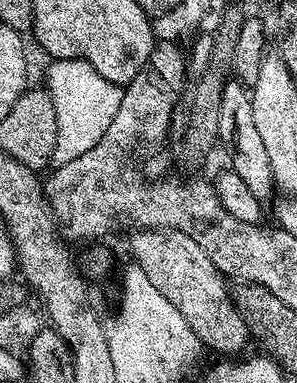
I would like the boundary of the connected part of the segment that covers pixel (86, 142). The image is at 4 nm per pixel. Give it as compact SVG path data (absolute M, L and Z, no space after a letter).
M51 60L49 64L44 88L50 92L50 102L56 111L58 134L52 162L60 166L72 163L72 159L84 155L84 151L92 151L92 147L104 139L104 131L108 131L112 119L116 119L116 111L120 111L123 86L104 79L87 61Z

